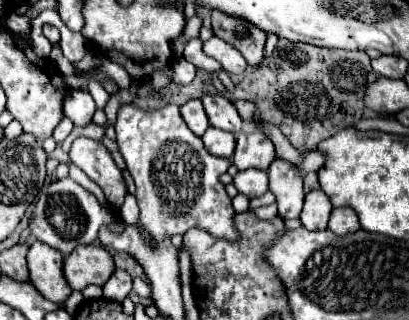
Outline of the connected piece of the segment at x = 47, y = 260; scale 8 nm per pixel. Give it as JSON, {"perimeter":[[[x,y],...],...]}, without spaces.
{"perimeter":[[[35,240],[29,246],[27,262],[31,272],[31,284],[51,302],[63,304],[71,294],[71,286],[63,276],[63,254]]]}

